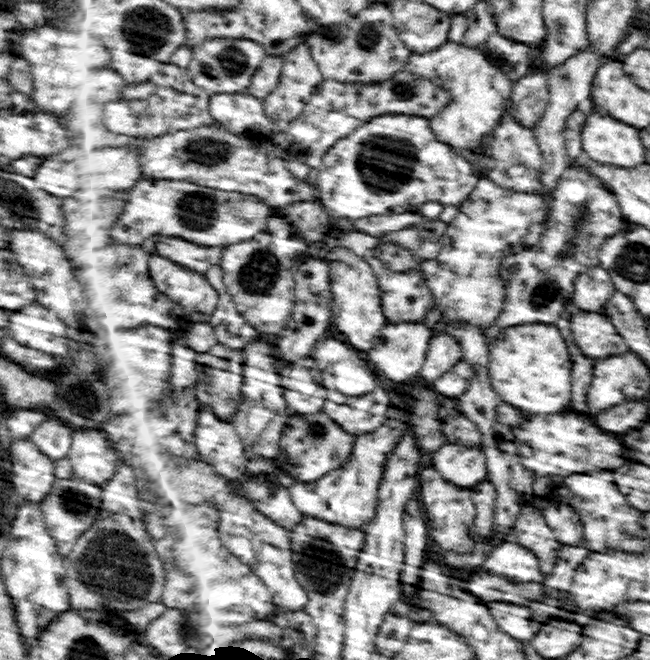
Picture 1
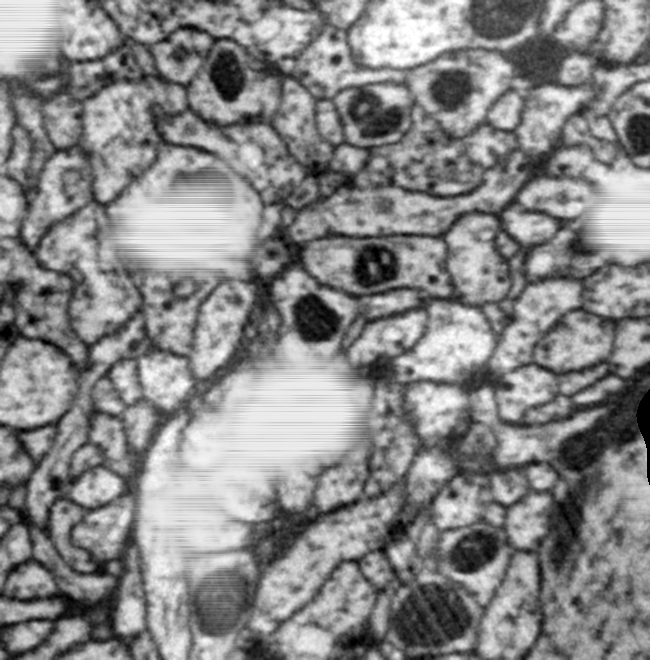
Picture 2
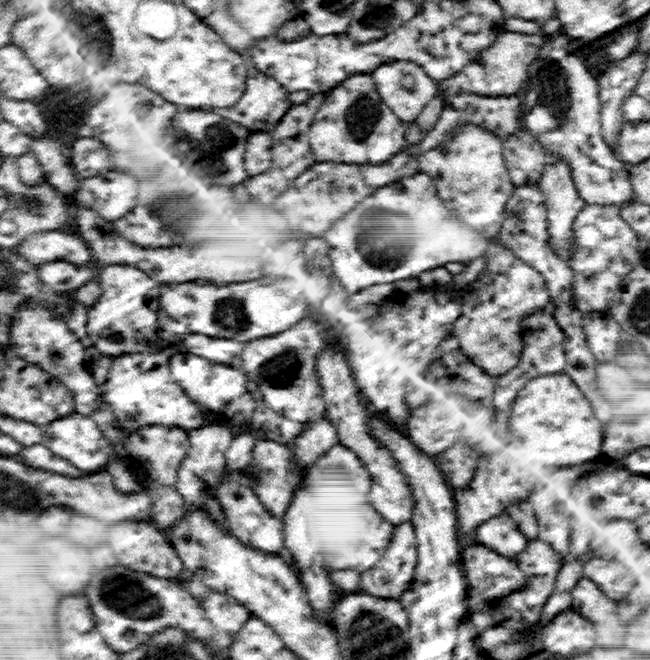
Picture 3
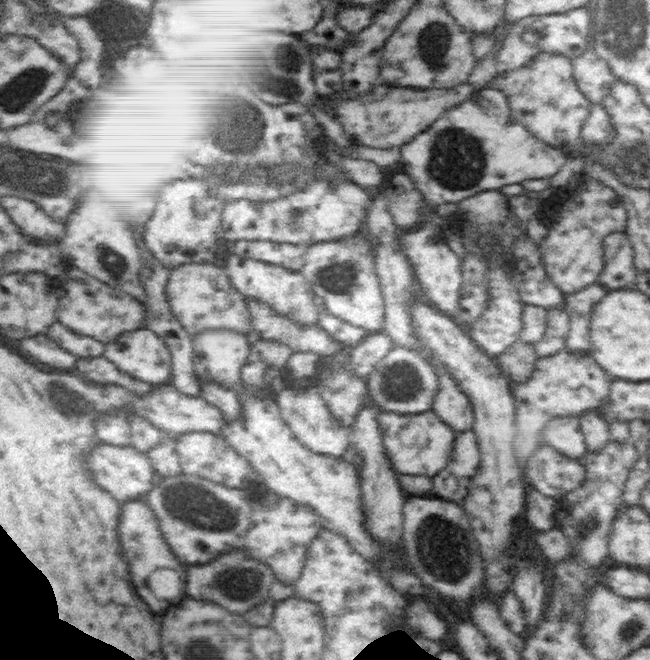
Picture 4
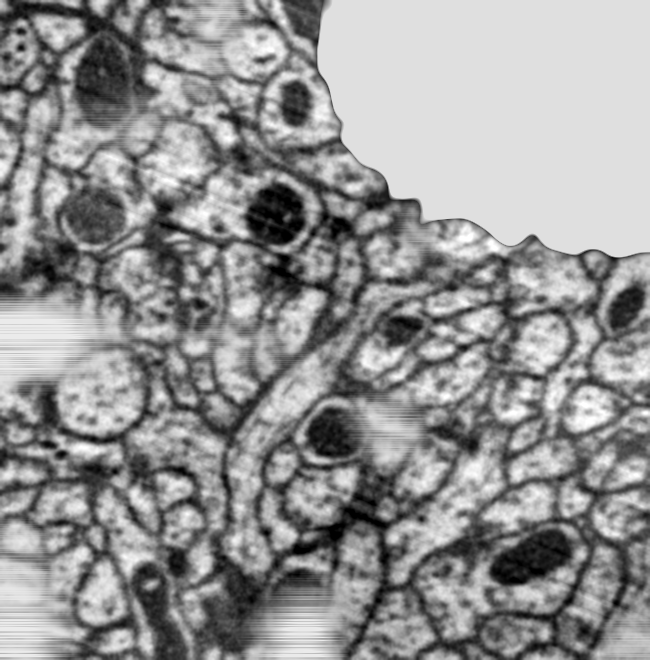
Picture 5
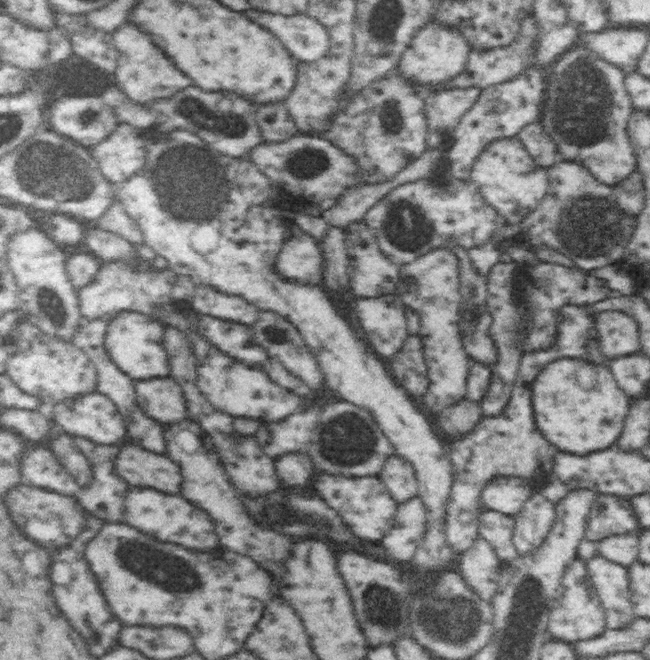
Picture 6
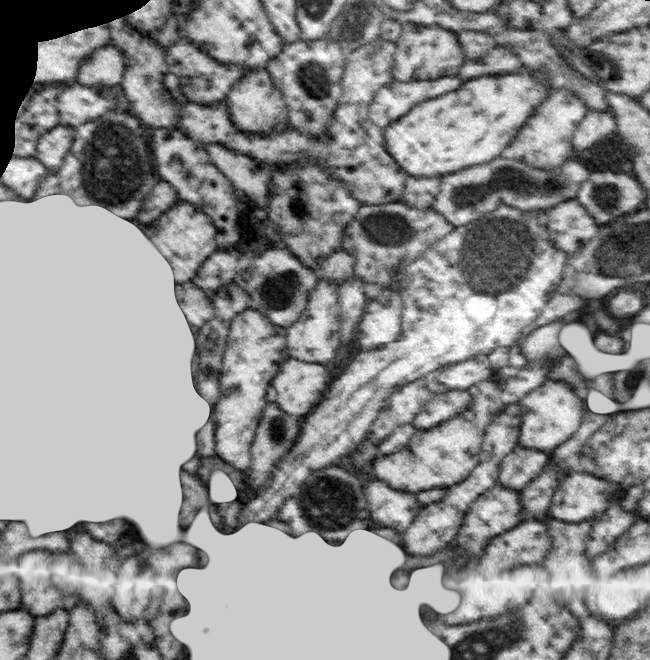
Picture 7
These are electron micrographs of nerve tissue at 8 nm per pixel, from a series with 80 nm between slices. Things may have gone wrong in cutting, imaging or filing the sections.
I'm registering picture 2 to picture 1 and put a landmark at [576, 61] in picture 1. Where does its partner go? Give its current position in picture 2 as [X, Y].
[19, 72]

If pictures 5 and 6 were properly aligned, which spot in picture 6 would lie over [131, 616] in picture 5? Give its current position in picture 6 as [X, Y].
[547, 627]

